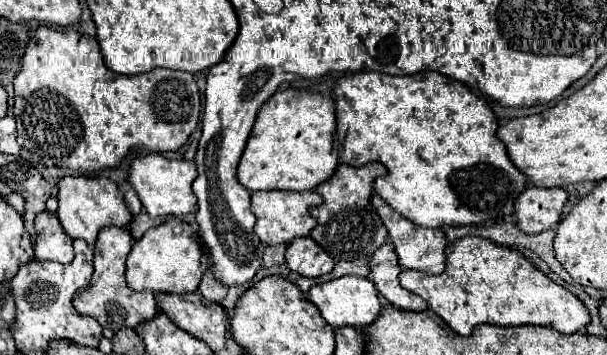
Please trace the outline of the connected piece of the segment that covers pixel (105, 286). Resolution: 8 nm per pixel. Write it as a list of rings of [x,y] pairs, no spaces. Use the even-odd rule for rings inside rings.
[[[103,227],[97,235],[95,241],[95,265],[99,265],[97,275],[93,277],[91,285],[75,295],[73,307],[85,315],[93,317],[101,327],[119,331],[123,327],[135,329],[139,323],[149,321],[151,317],[157,315],[157,305],[155,305],[155,295],[151,291],[139,293],[129,289],[125,283],[125,259],[131,251],[131,235],[129,229],[119,229],[119,227]]]

